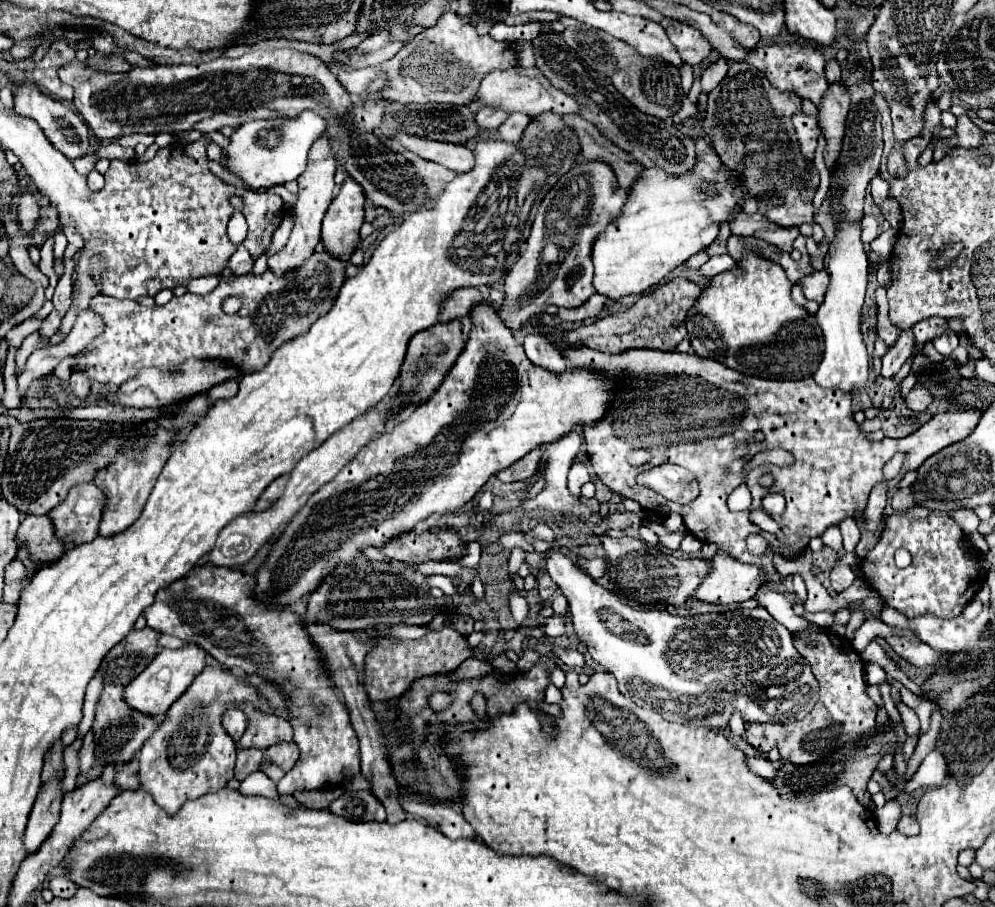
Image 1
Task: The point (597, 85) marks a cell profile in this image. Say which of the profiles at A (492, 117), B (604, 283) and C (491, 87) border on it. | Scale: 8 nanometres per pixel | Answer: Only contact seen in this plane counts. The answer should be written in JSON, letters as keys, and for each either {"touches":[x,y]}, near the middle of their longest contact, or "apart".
{"A":"apart","B":{"touches":[673,175]},"C":{"touches":[558,89]}}

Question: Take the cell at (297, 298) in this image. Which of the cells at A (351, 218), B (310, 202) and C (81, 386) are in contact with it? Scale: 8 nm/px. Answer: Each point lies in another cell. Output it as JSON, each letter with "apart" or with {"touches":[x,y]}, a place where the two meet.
{"A":{"touches":[332,253]},"B":{"touches":[295,267]},"C":{"touches":[84,375]}}

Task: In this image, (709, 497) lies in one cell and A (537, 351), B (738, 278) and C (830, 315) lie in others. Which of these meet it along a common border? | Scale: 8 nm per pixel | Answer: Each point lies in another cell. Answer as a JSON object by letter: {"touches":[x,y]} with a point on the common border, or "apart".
{"A":{"touches":[551,342]},"B":{"touches":[746,374]},"C":{"touches":[831,387]}}

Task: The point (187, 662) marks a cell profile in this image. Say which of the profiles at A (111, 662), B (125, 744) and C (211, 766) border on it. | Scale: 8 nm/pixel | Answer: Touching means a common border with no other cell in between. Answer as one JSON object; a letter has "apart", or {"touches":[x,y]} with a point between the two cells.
{"A":{"touches":[144,668]},"B":{"touches":[136,708]},"C":{"touches":[186,689]}}

